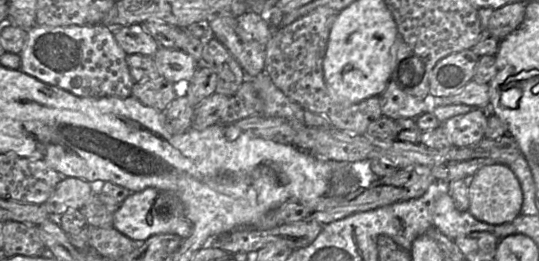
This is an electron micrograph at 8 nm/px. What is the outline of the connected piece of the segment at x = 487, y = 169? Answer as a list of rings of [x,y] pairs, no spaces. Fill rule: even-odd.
[[[490,164],[479,168],[468,180],[469,212],[490,224],[507,223],[521,214],[523,194],[514,172],[507,165]]]

